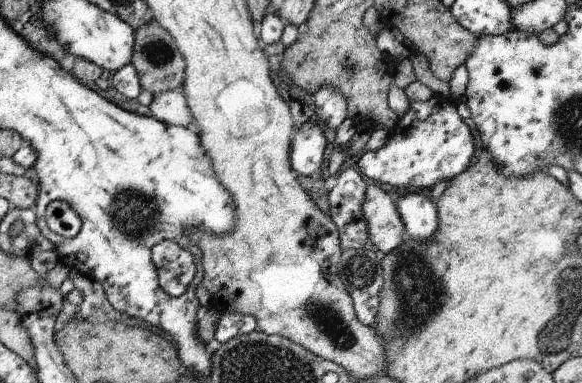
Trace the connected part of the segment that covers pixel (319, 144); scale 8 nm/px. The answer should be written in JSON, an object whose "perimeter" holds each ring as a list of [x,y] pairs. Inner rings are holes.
{"perimeter":[[[313,121],[297,127],[293,133],[291,162],[299,176],[318,177],[323,167],[323,155],[329,151],[321,128]]]}

